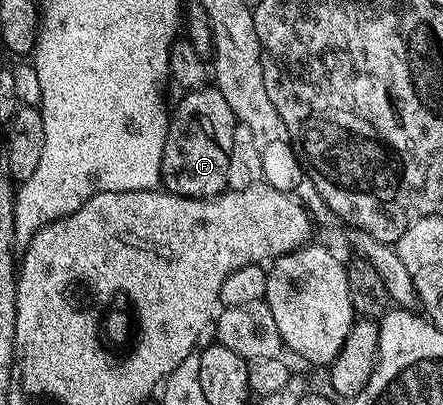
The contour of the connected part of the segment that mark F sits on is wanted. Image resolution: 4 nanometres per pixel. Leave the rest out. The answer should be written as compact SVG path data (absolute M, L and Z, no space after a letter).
M217 87L192 89L181 94L178 106L173 106L170 126L166 128L164 151L160 155L162 176L160 185L167 193L175 193L181 197L201 197L209 199L228 189L228 155L232 151L232 135L234 134L234 112L228 107L224 95L220 95Z

